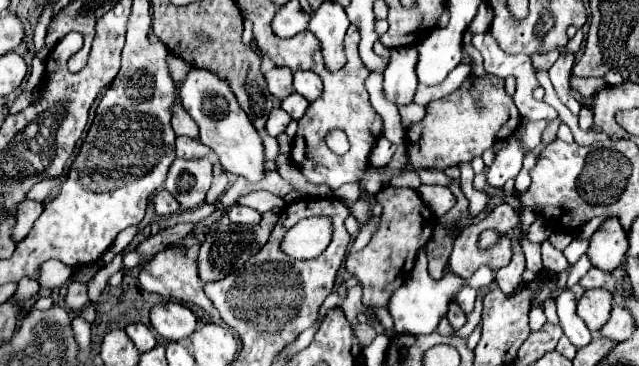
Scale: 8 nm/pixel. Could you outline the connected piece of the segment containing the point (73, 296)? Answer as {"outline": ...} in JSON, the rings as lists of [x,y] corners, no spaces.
{"outline":[[[78,281],[68,283],[68,295],[64,299],[66,307],[72,311],[80,311],[88,305],[87,285],[82,285]]]}

